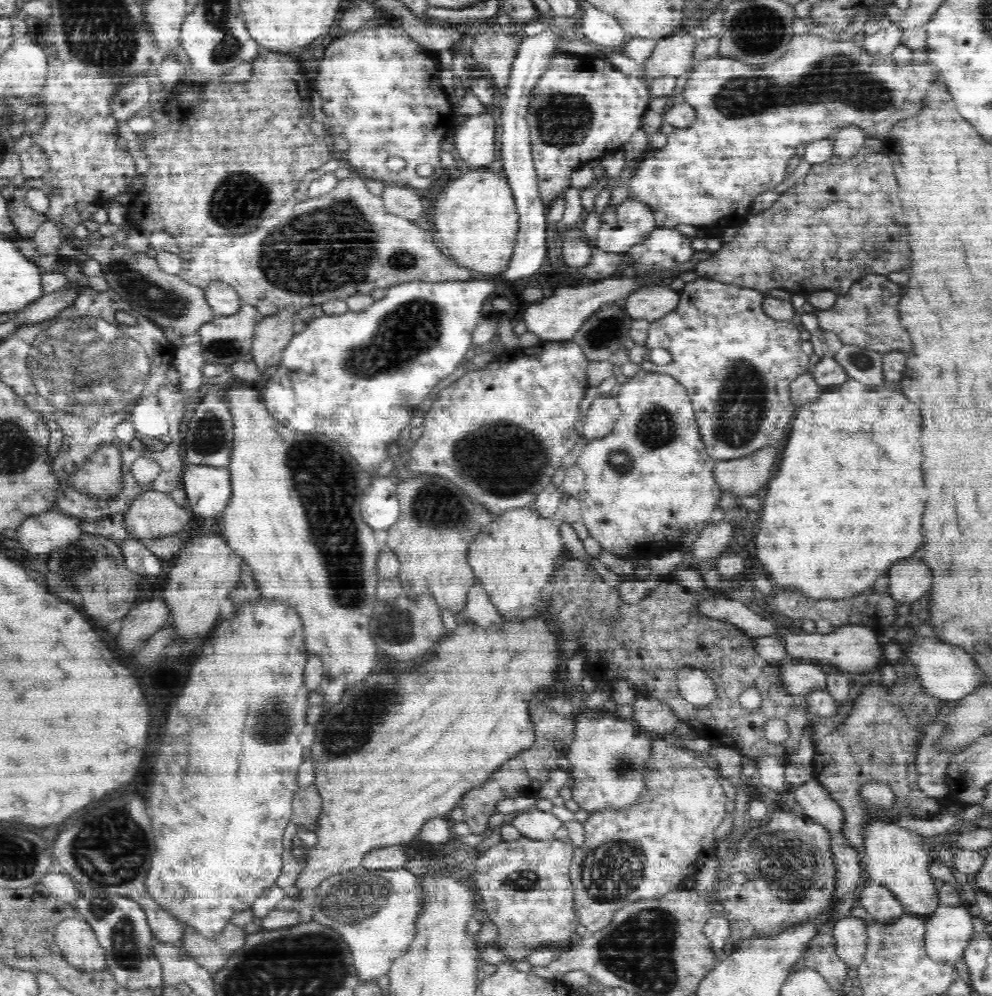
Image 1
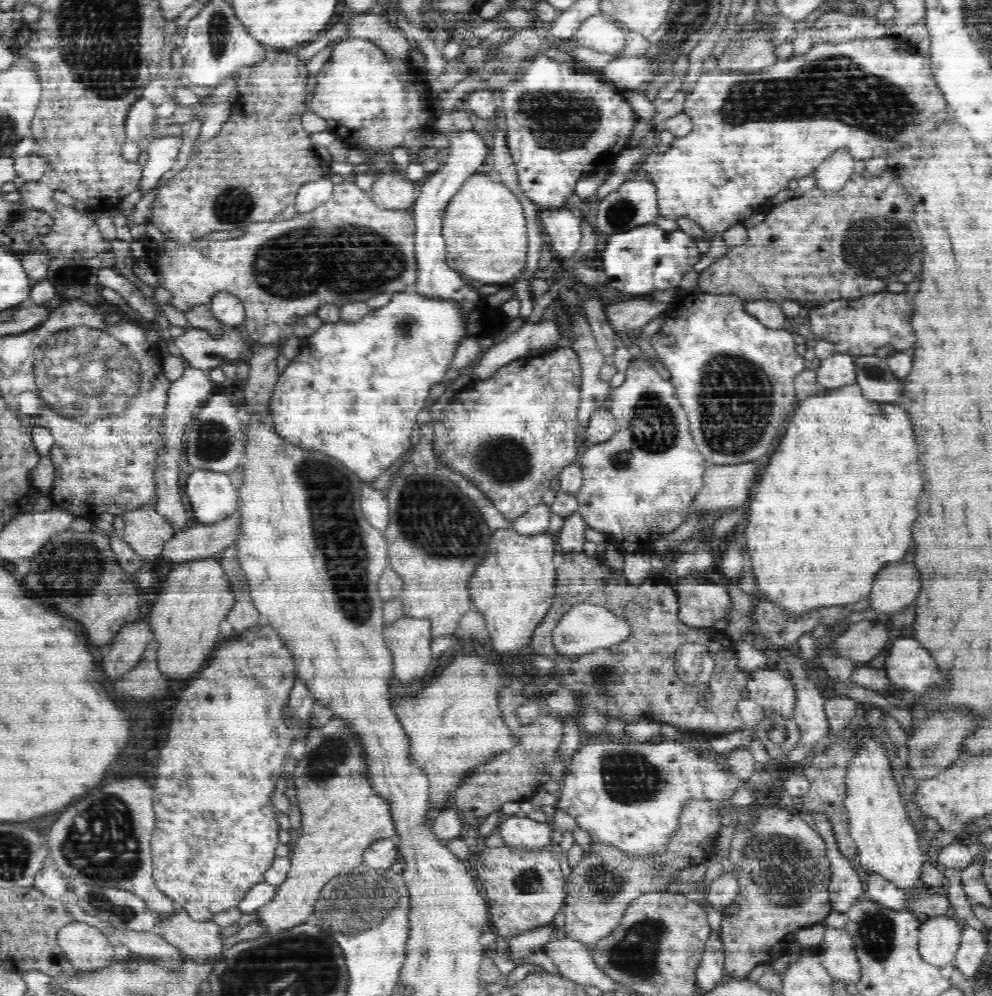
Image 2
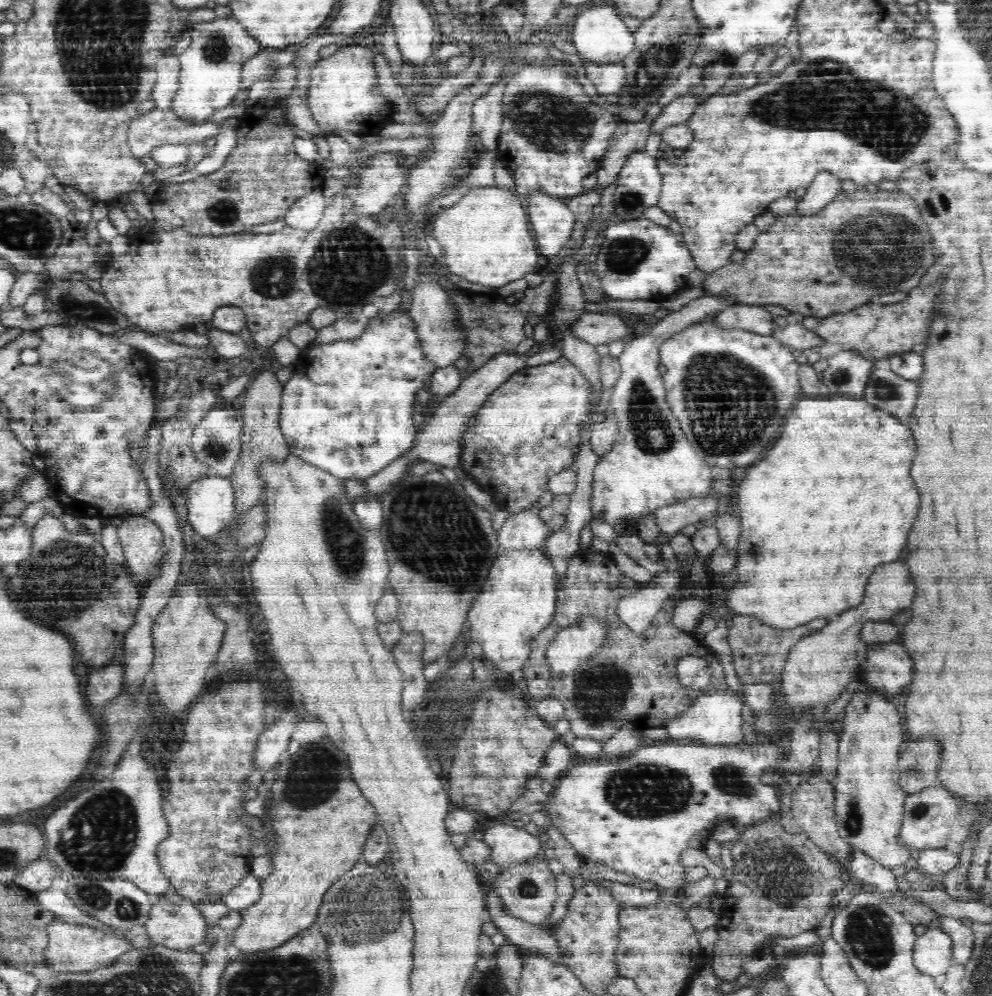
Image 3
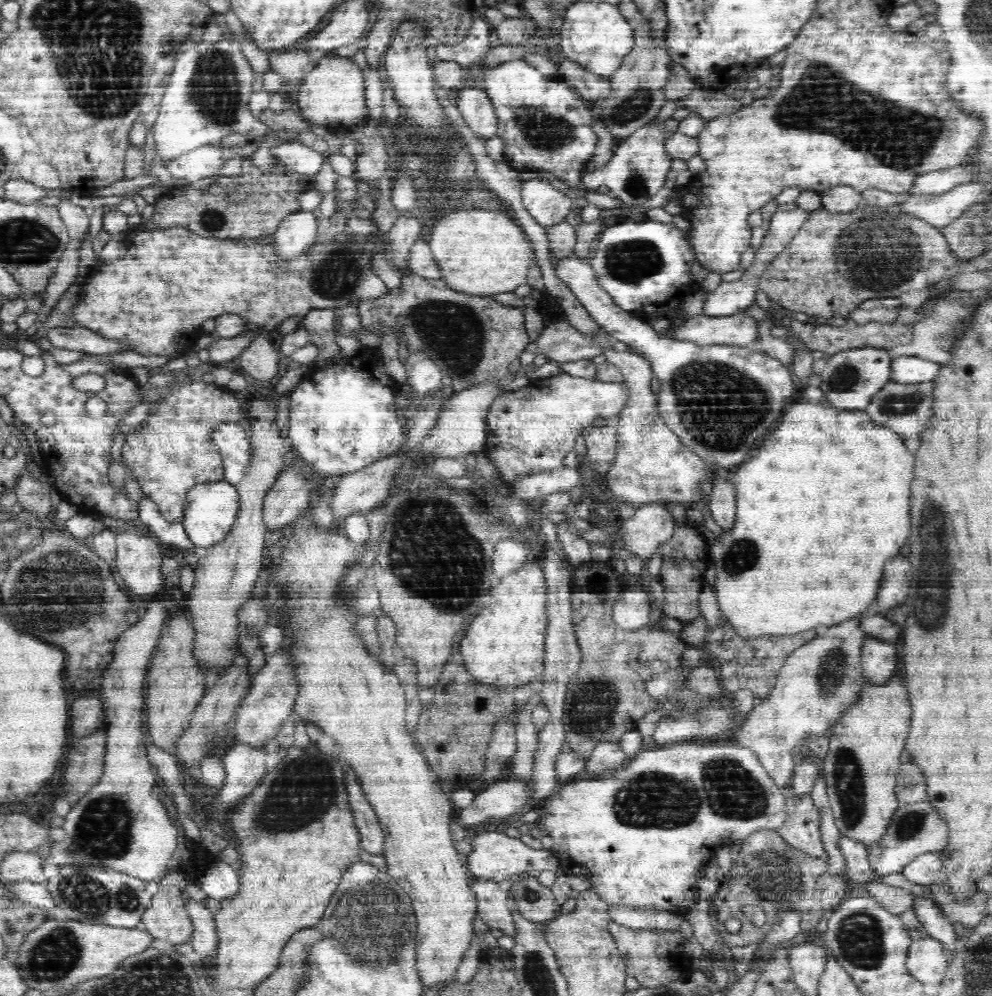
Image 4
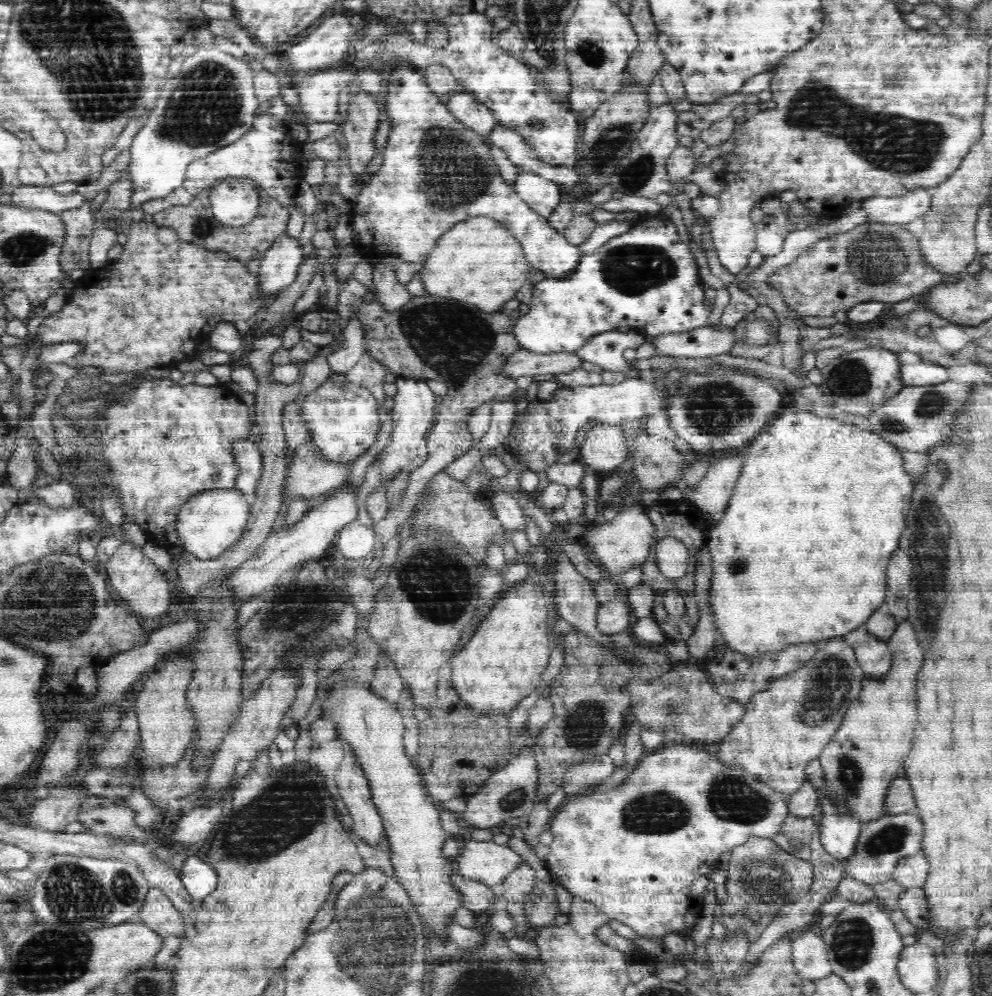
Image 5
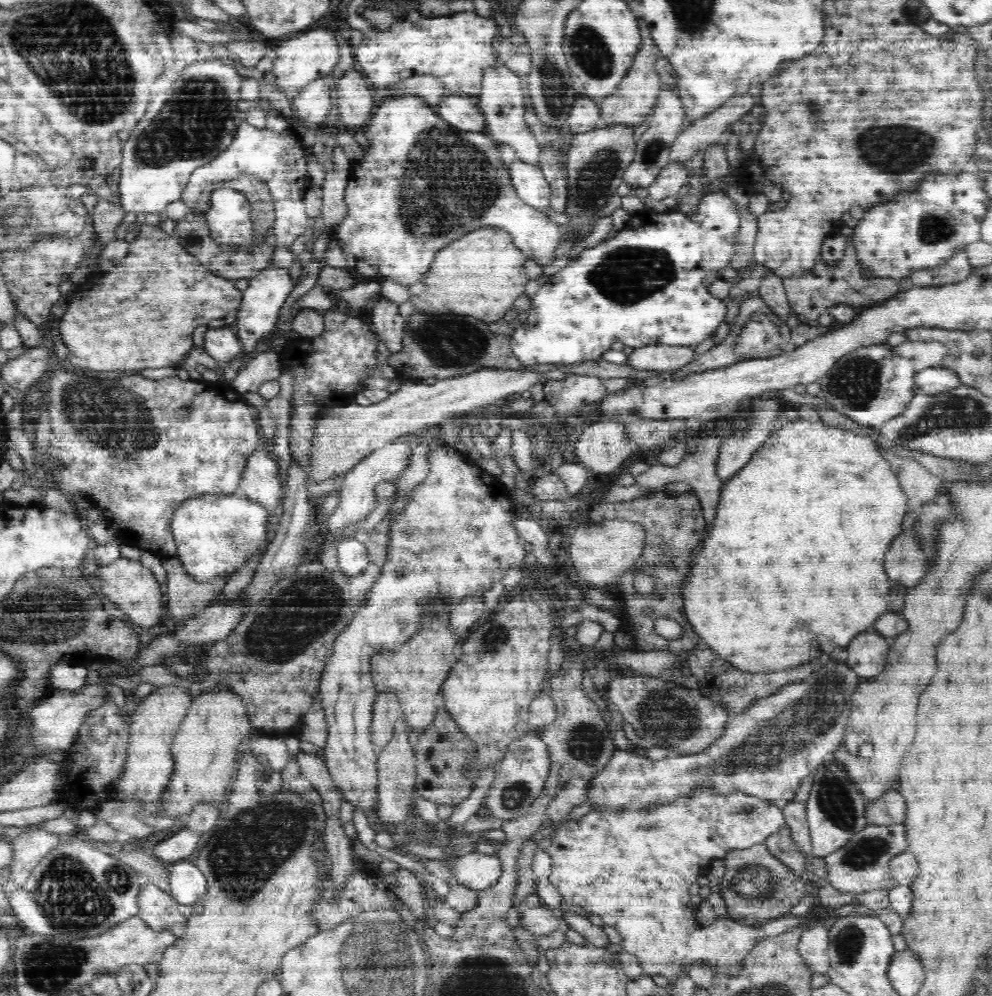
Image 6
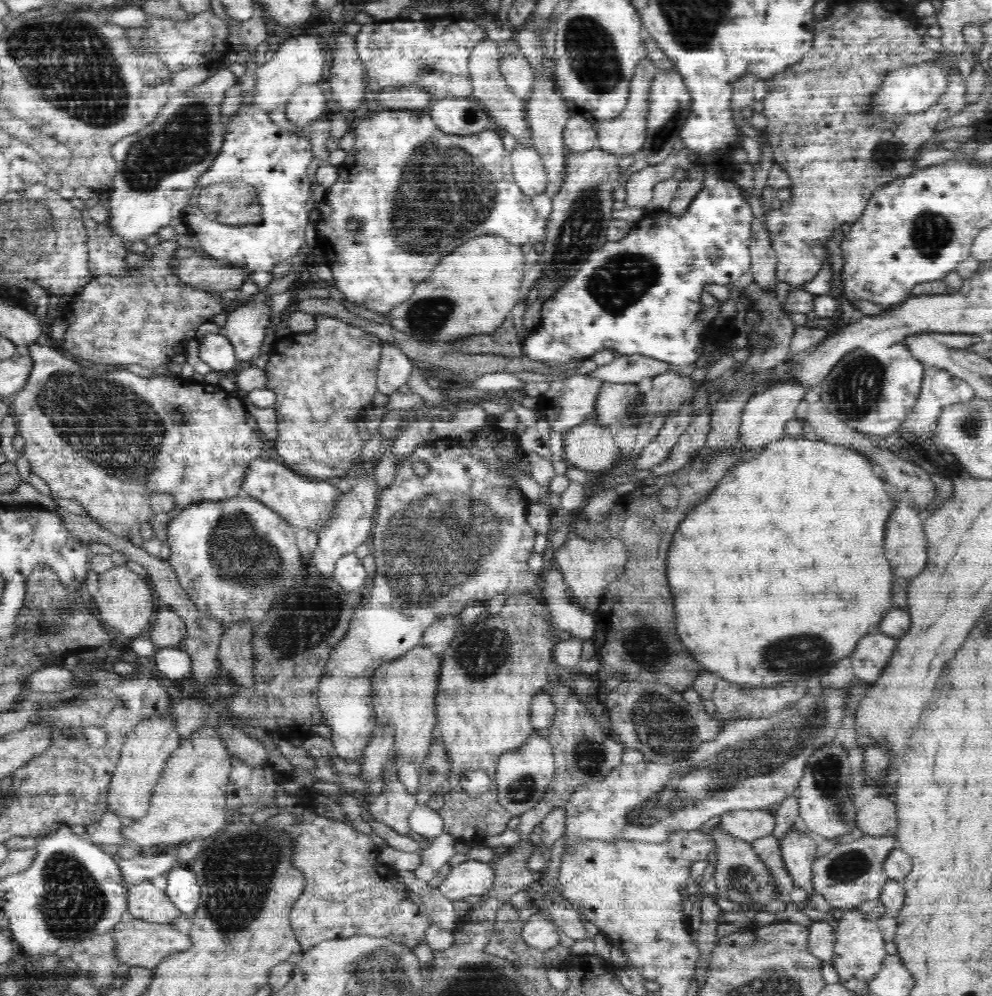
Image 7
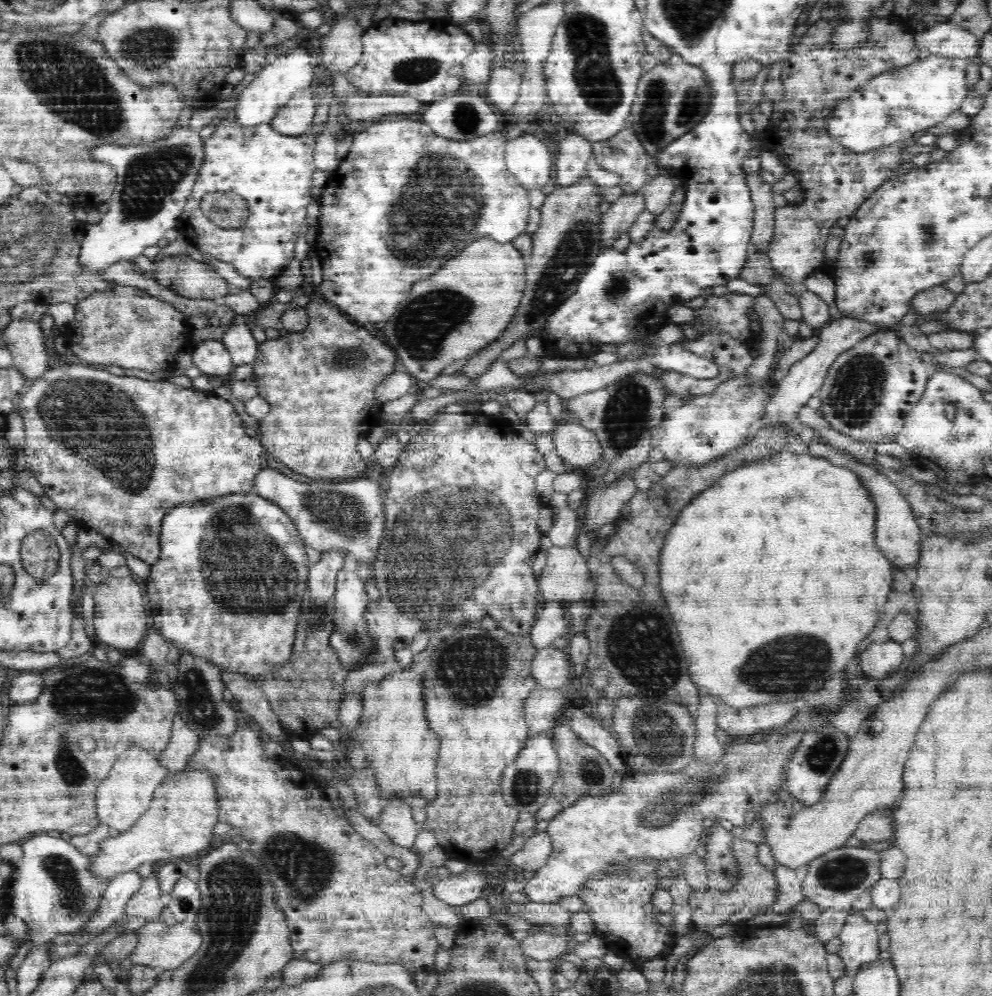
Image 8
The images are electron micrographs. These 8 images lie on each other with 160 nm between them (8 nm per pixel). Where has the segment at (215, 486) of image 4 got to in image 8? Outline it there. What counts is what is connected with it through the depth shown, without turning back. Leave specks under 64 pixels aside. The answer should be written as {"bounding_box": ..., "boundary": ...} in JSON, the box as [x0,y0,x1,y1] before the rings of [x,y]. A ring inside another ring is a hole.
{"bounding_box":[145,492,311,680],"boundary":[[[256,492],[230,493],[194,505],[175,506],[165,514],[161,528],[161,557],[152,565],[152,572],[145,580],[146,590],[150,596],[150,629],[157,630],[158,634],[168,641],[168,644],[173,644],[181,652],[189,652],[191,656],[203,658],[210,664],[215,664],[222,672],[246,675],[248,679],[255,680],[258,675],[266,675],[267,672],[272,672],[276,670],[276,667],[286,663],[291,654],[291,644],[295,634],[294,626],[298,623],[298,610],[302,606],[302,596],[306,592],[311,564],[305,554],[305,545],[296,525],[284,509],[258,496]]]}

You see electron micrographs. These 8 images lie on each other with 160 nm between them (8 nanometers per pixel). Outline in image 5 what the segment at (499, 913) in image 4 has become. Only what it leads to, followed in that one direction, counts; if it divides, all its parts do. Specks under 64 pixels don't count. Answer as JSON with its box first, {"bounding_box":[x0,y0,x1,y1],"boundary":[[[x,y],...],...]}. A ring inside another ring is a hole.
{"bounding_box":[450,875,496,913],"boundary":[[[463,875],[450,876],[450,882],[461,894],[462,910],[467,913],[479,913],[482,911],[490,911],[496,908],[494,894],[490,886],[486,886],[481,882],[464,877]]]}

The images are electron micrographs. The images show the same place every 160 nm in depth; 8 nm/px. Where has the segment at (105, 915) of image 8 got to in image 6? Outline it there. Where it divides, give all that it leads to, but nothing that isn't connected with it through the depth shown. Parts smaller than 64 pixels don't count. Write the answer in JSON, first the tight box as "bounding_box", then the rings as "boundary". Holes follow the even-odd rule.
{"bounding_box":[150,826,201,864],"boundary":[[[180,826],[168,839],[158,843],[150,851],[158,860],[173,864],[190,858],[190,854],[196,850],[201,840],[200,834],[192,834],[191,830]]]}

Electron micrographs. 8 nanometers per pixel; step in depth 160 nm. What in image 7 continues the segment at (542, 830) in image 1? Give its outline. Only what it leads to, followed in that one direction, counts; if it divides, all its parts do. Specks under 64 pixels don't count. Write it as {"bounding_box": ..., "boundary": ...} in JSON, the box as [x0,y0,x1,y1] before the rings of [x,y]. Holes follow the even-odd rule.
{"bounding_box":[437,859,495,901],"boundary":[[[468,859],[452,867],[437,889],[450,901],[464,900],[468,896],[486,893],[494,881],[495,872],[491,864]]]}

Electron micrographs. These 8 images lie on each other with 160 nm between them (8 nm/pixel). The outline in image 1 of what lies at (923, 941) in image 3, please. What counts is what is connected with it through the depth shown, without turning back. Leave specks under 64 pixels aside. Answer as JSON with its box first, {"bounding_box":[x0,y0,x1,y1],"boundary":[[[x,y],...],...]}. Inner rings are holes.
{"bounding_box":[925,904,974,963],"boundary":[[[967,904],[956,906],[937,906],[937,909],[925,918],[925,951],[930,958],[938,962],[955,963],[963,958],[964,949],[971,943],[974,927],[972,927],[972,914]]]}

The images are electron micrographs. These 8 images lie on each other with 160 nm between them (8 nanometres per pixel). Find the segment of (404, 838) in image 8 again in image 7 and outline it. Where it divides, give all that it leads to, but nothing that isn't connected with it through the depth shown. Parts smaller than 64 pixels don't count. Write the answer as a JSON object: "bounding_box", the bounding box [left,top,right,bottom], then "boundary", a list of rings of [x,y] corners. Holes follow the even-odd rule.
{"bounding_box":[363,755,417,836],"boundary":[[[398,755],[388,756],[388,759],[392,758],[391,771],[381,768],[383,791],[367,803],[368,816],[364,816],[363,820],[384,823],[402,836],[411,835],[409,819],[417,802],[415,796],[398,780],[397,768],[402,765],[402,760]]]}

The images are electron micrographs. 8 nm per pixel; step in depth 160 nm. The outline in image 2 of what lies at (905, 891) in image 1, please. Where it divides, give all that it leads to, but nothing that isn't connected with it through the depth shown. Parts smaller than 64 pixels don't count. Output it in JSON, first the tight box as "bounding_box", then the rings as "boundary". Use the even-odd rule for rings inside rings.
{"bounding_box":[844,742,928,891],"boundary":[[[873,742],[864,744],[849,762],[844,803],[849,812],[849,833],[858,849],[860,864],[905,891],[918,884],[920,868],[928,862],[928,854],[920,850],[920,838],[907,818],[900,789],[890,772],[886,753]]]}

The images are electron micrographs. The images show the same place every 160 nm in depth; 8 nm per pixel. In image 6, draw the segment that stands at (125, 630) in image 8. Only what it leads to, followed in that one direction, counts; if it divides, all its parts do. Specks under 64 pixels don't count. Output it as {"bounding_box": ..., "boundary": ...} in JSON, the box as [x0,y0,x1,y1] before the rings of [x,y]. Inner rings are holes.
{"bounding_box":[96,558,162,628],"boundary":[[[118,558],[113,564],[98,569],[96,580],[99,582],[103,595],[108,601],[114,602],[128,620],[140,628],[151,628],[159,622],[162,615],[162,595],[160,584],[139,561]]]}

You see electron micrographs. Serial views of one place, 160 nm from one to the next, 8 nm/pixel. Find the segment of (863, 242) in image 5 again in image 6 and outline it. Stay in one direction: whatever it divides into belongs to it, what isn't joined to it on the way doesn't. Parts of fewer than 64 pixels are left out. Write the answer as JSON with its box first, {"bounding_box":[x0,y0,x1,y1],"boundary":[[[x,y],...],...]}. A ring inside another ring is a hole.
{"bounding_box":[782,246,912,323],"boundary":[[[848,246],[844,258],[836,268],[826,268],[822,262],[799,275],[786,275],[782,277],[782,284],[787,294],[787,299],[796,320],[806,323],[816,323],[820,314],[832,306],[850,304],[857,308],[860,304],[870,304],[874,300],[884,300],[903,292],[912,283],[912,276],[890,277],[872,275],[864,269],[864,261],[858,259],[856,246]]]}

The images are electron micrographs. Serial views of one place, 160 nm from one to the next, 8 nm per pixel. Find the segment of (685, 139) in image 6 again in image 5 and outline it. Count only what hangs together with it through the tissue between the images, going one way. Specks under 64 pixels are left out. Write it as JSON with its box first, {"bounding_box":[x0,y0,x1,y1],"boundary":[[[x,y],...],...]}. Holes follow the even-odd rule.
{"bounding_box":[677,93,758,138],"boundary":[[[737,93],[726,96],[714,104],[700,104],[693,106],[689,112],[682,112],[678,116],[677,135],[698,138],[707,132],[711,125],[718,123],[732,115],[732,110],[742,104],[754,104],[758,100],[756,93]]]}

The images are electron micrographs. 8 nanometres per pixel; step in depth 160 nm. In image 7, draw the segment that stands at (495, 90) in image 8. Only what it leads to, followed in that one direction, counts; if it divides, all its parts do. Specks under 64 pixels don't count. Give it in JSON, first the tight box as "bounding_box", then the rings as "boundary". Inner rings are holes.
{"bounding_box":[500,50,534,100],"boundary":[[[517,50],[513,55],[506,55],[501,58],[500,73],[510,87],[514,95],[527,100],[534,82],[532,67],[528,65],[526,56],[522,51]]]}

